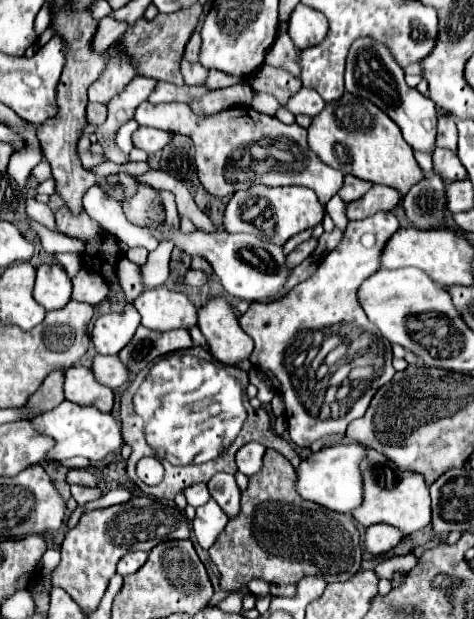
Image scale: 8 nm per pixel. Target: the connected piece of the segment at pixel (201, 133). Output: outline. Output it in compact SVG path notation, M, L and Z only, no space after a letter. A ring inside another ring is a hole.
M142 102L136 112L134 120L140 126L152 126L160 130L172 130L180 134L188 134L196 146L196 168L198 168L198 178L202 186L218 198L230 196L238 190L250 188L250 184L266 184L266 186L306 186L316 192L320 204L326 204L340 188L344 182L344 174L340 170L334 170L326 164L322 164L306 144L306 128L300 128L298 124L282 124L278 118L260 114L256 110L248 108L230 108L212 116L196 116L188 104L150 104ZM266 140L266 174L256 176L250 166L242 166L240 160L236 158L250 158L246 152L246 146L252 146L254 142ZM272 168L288 168L288 174L270 174Z

